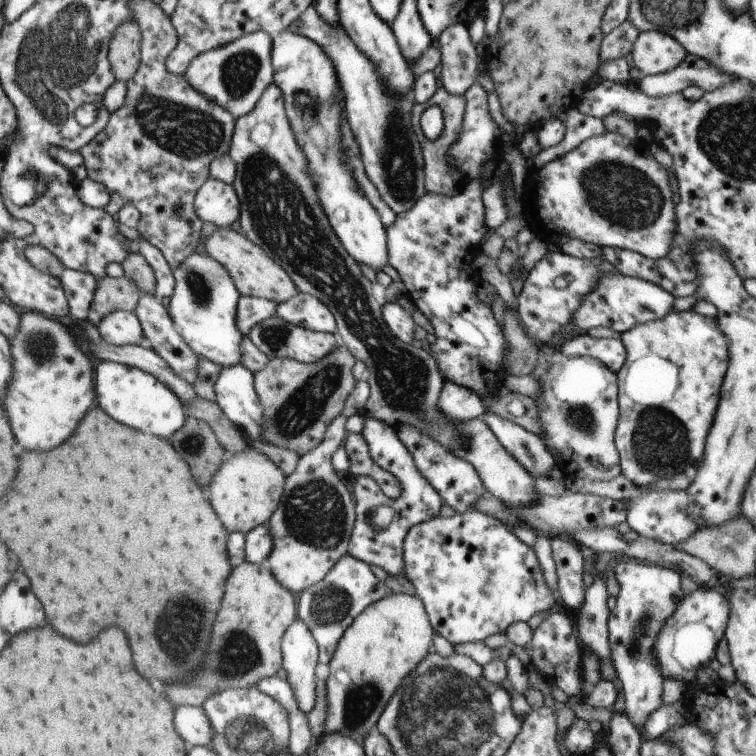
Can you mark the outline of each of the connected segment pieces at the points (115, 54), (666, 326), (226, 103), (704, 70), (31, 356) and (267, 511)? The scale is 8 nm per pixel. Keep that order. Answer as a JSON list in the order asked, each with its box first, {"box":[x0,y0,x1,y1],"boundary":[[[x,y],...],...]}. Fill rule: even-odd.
[{"box":[108,22,142,84],"boundary":[[[126,22],[116,28],[108,54],[116,80],[127,84],[137,74],[142,64],[141,48],[142,32],[138,22]]]},{"box":[614,310,728,491],"boundary":[[[674,310],[660,320],[638,324],[622,333],[620,340],[627,351],[625,364],[617,373],[620,415],[614,445],[619,453],[621,475],[646,490],[686,491],[696,477],[698,462],[702,460],[704,438],[718,408],[720,386],[728,370],[728,340],[716,320],[692,310]]]},{"box":[185,32,273,119],"boundary":[[[264,32],[242,35],[236,41],[200,54],[194,58],[185,74],[188,83],[198,93],[228,110],[235,119],[250,113],[273,83],[271,64],[272,38]]]},{"box":[638,55,738,97],"boundary":[[[687,55],[684,61],[672,71],[660,75],[646,75],[638,81],[645,96],[662,97],[683,92],[687,87],[699,87],[703,93],[714,91],[729,81],[738,79],[714,69],[698,56]]]},{"box":[4,312,95,452],"boundary":[[[20,312],[21,322],[16,337],[11,341],[14,354],[14,379],[4,406],[12,416],[12,428],[20,436],[24,450],[48,452],[68,440],[86,408],[94,404],[95,380],[88,356],[78,350],[74,336],[66,326],[43,314]]]},{"box":[210,447,285,535],"boundary":[[[248,447],[232,456],[227,455],[222,465],[215,471],[210,480],[210,502],[214,512],[218,514],[218,519],[228,532],[235,531],[246,535],[259,525],[268,524],[272,514],[276,511],[277,505],[282,497],[283,487],[285,486],[285,474],[282,472],[266,454],[260,454],[254,448]]]}]

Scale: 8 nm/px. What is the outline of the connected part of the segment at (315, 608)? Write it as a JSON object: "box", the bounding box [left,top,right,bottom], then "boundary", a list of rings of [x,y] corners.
{"box":[296,554,389,663],"boundary":[[[346,554],[324,576],[320,583],[310,586],[296,596],[297,617],[306,624],[319,649],[319,662],[330,663],[340,638],[352,622],[370,604],[386,597],[389,591],[370,570],[370,565]]]}

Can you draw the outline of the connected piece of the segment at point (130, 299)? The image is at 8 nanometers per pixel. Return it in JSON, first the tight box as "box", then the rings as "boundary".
{"box":[87,276,141,326],"boundary":[[[110,276],[102,277],[97,282],[97,288],[94,292],[92,305],[89,309],[87,320],[93,325],[97,326],[108,314],[113,311],[127,311],[134,312],[138,300],[140,298],[141,291],[134,282],[130,281],[126,276],[121,278],[110,278]]]}

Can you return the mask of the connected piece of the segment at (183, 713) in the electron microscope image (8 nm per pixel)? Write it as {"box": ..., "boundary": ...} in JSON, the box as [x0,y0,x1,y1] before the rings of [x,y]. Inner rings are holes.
{"box":[176,706,213,747],"boundary":[[[180,706],[176,710],[176,728],[180,728],[180,736],[184,736],[184,742],[192,747],[209,747],[212,743],[213,729],[203,708],[194,706]]]}

